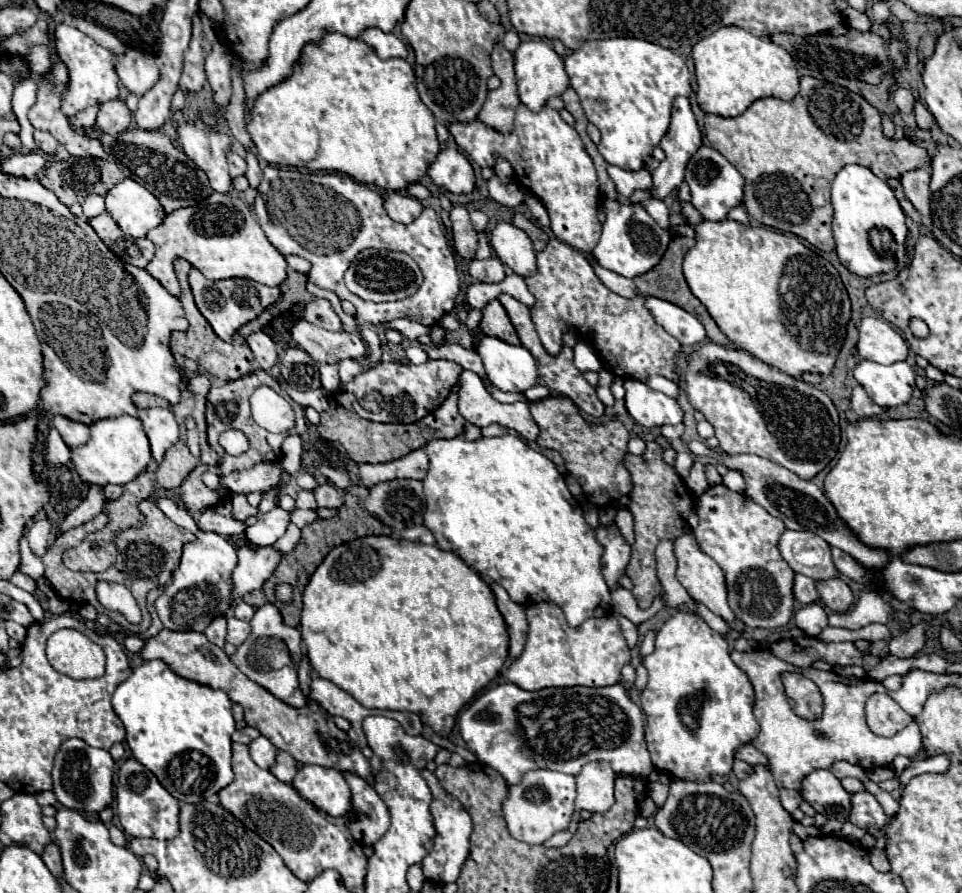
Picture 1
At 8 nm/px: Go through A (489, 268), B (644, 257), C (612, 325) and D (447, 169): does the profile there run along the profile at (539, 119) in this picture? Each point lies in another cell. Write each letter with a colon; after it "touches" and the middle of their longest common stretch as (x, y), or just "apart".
A: apart
B: touches (597, 241)
C: touches (570, 245)
D: touches (467, 155)

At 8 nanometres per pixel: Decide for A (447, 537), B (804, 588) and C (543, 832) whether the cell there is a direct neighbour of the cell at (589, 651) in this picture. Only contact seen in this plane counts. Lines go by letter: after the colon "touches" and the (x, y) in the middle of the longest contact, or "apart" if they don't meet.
A: touches (565, 615)
B: apart
C: apart

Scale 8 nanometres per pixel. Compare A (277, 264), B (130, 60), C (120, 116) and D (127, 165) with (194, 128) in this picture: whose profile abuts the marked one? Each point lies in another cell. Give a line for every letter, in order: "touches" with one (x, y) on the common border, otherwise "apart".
A: touches (223, 192)
B: apart
C: apart
D: touches (197, 166)

